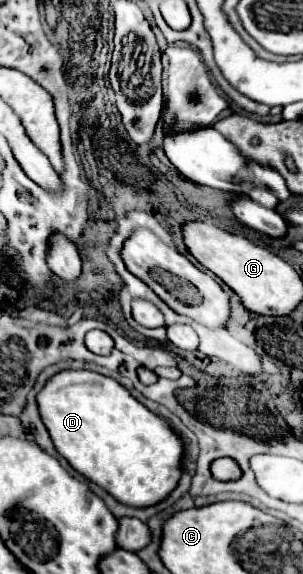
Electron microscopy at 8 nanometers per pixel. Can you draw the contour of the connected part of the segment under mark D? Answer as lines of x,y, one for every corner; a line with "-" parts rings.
61,371
47,381
37,403
59,455
119,503
137,509
153,507
179,485
181,439
163,417
151,413
115,379
93,371

